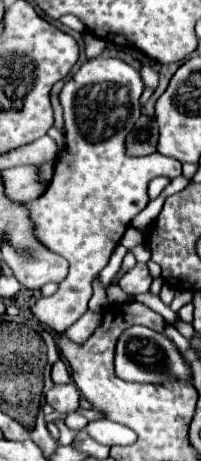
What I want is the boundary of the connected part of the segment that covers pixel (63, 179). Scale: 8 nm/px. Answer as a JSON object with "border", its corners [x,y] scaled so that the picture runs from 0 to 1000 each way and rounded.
{"border":[[[522,121],[443,126],[373,156],[373,165],[313,187],[303,226],[323,234],[333,321],[284,338],[274,382],[244,408],[194,430],[124,438],[124,451],[144,456],[164,482],[164,512],[184,512],[224,538],[313,555],[353,573],[333,603],[299,614],[284,633],[184,651],[154,664],[154,677],[184,685],[184,694],[234,711],[274,716],[284,725],[313,725],[363,698],[383,698],[423,681],[433,655],[453,646],[463,603],[532,577],[542,555],[582,538],[582,525],[602,521],[642,482],[741,438],[731,425],[741,390],[761,390],[771,382],[821,382],[861,390],[871,382],[900,377],[900,351],[861,343],[642,343],[622,334],[622,295],[692,256],[701,200],[711,200],[711,174],[692,156],[652,139],[592,126],[522,126]]]}

